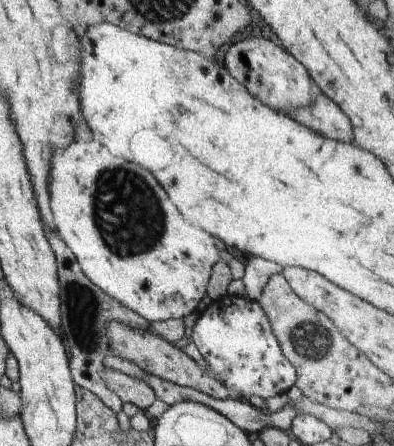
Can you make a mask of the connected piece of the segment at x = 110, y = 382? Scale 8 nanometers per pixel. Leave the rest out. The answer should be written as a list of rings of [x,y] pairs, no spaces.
[[[104,369],[102,375],[106,387],[116,393],[123,402],[137,405],[140,411],[145,411],[156,401],[154,390],[142,378],[131,377],[119,370]]]

